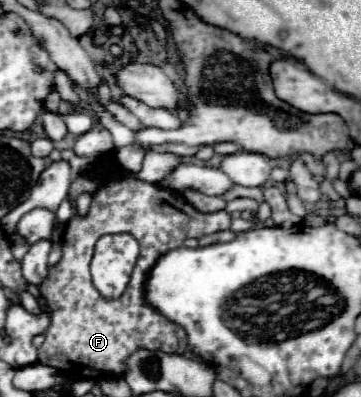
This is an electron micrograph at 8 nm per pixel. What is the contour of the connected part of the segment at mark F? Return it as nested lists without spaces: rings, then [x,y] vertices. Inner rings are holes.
[[[131,177],[107,183],[95,193],[87,217],[75,215],[67,221],[61,239],[63,259],[57,267],[49,269],[47,279],[39,287],[53,315],[45,343],[39,347],[39,363],[59,369],[69,379],[97,381],[103,377],[123,375],[123,369],[127,369],[127,357],[131,357],[135,349],[175,353],[179,343],[177,325],[153,307],[143,305],[143,283],[147,271],[163,253],[181,247],[185,239],[201,239],[203,235],[225,231],[229,225],[231,215],[227,211],[201,213],[187,201],[179,199],[177,193],[159,185]],[[105,233],[131,233],[141,245],[141,255],[127,289],[113,301],[99,297],[89,273],[93,247]]]

